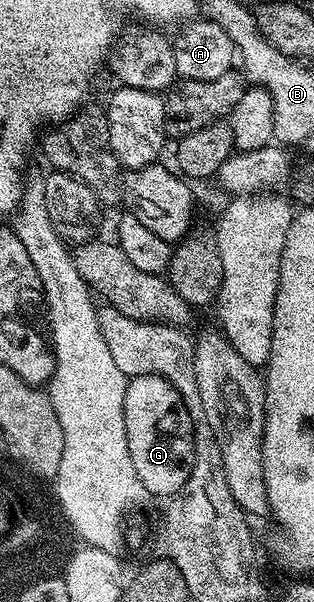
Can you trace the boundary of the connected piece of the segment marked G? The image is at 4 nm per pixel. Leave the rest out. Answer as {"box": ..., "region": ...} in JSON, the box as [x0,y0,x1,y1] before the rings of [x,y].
{"box":[124,376,194,498],"region":[[[134,376],[129,379],[124,395],[128,457],[134,462],[134,470],[140,479],[140,487],[145,493],[153,492],[156,496],[171,498],[188,480],[194,455],[194,423],[192,424],[192,420],[188,416],[191,416],[190,409],[184,405],[184,400],[178,394],[178,390],[174,390],[174,386],[166,378]]]}

